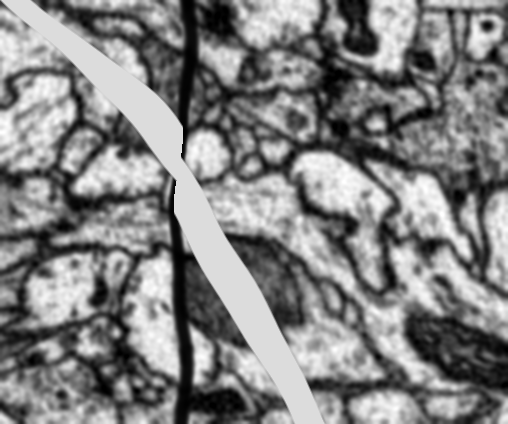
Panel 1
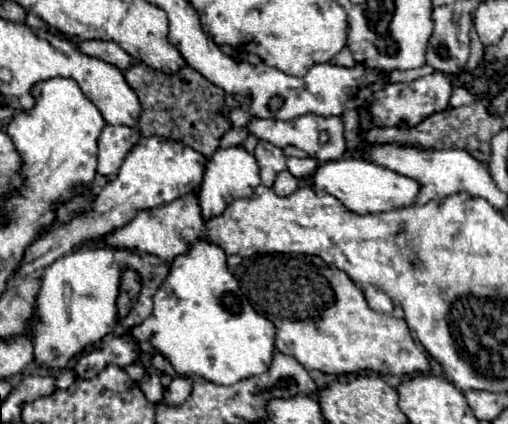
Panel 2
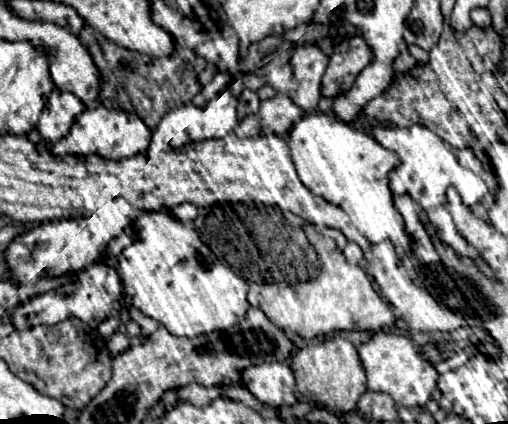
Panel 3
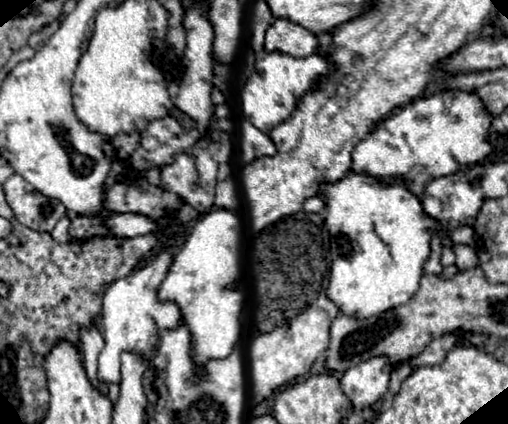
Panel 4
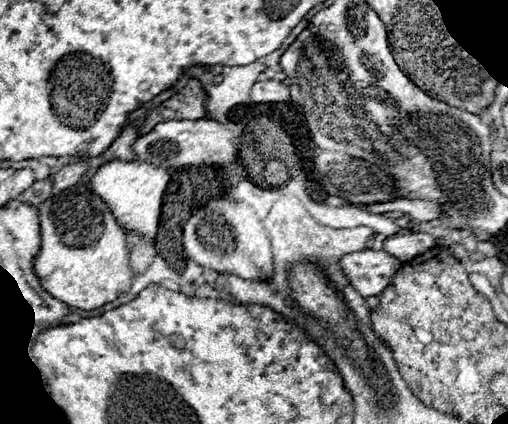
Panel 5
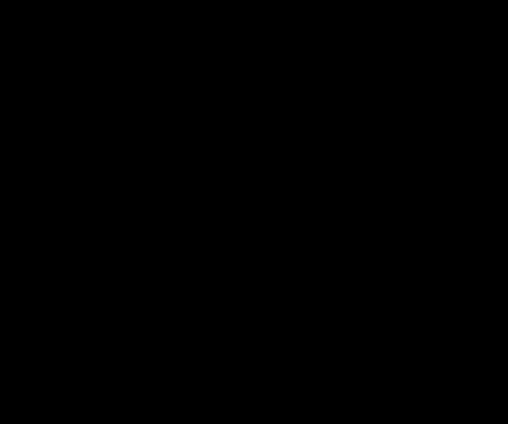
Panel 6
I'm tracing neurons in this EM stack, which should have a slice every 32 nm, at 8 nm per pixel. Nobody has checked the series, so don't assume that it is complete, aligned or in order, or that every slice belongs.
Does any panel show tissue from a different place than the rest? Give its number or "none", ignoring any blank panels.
5

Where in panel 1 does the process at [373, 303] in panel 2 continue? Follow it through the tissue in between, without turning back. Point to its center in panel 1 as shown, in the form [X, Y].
[335, 299]

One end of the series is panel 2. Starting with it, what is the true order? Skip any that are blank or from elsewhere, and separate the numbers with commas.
2, 1, 4, 3

